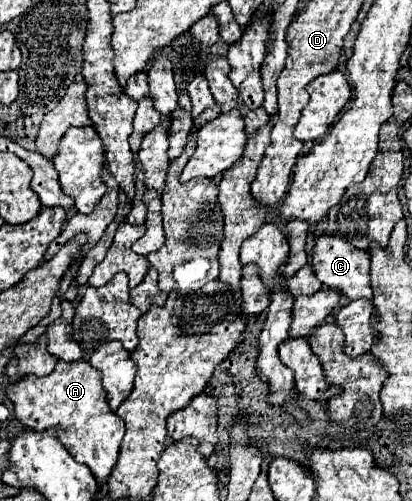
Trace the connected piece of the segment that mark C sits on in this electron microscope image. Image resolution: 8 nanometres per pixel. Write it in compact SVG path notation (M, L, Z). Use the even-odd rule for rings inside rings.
M319 237L313 247L313 269L317 273L317 279L331 287L337 289L343 297L371 297L373 289L369 283L369 253L363 249L353 247L351 243L339 239L339 237Z

